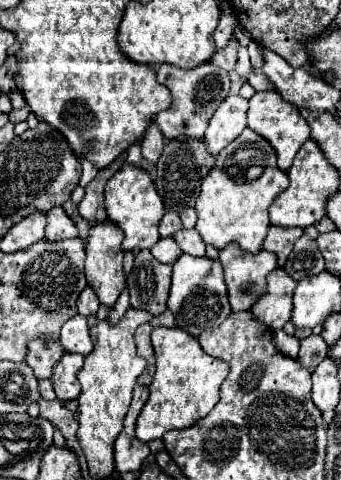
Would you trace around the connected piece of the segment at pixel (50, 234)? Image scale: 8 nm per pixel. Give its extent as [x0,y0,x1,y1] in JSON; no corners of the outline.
[46,206,78,240]

